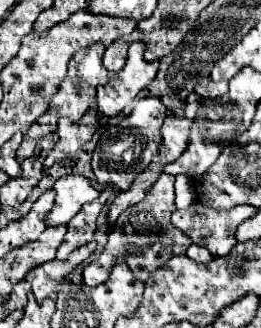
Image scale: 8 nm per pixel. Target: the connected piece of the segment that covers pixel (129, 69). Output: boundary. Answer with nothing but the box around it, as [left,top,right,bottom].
[98,42,160,116]

